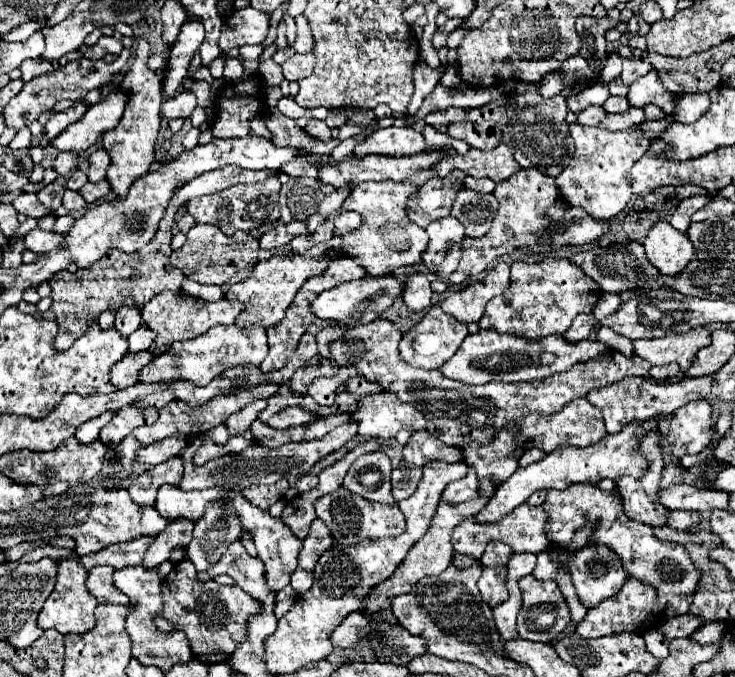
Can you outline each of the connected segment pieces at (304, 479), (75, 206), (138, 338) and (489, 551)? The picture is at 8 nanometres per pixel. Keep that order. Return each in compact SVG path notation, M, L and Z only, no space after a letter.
M302 475L300 479L298 479L298 483L296 483L296 489L298 489L298 493L304 493L304 491L310 491L310 489L314 489L318 485L318 477L316 475Z
M66 189L66 193L64 193L64 199L62 199L62 205L66 207L66 211L78 211L78 209L82 209L84 205L86 205L86 201L82 199L82 195L80 193L76 193L76 191L70 191L70 189Z
M136 329L130 337L128 337L128 351L130 353L138 353L138 351L148 351L152 347L152 341L154 341L154 331L150 329Z
M490 543L480 559L484 567L504 567L512 555L512 549L502 543Z

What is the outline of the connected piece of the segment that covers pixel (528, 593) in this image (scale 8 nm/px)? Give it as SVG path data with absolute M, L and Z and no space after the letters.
M526 575L520 579L520 591L522 591L522 609L518 615L518 633L522 639L538 641L538 643L550 643L552 639L558 639L564 627L572 621L570 619L570 607L566 605L566 599L562 597L562 591L558 589L556 581L538 581L532 575Z

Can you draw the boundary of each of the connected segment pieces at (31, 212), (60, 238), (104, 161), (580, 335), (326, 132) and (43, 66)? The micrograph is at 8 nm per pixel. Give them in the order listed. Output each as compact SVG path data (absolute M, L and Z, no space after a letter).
M20 193L20 195L12 201L12 207L14 207L18 213L28 215L28 217L36 217L36 219L52 213L50 209L46 209L46 207L36 199L34 193Z
M34 229L26 235L26 249L34 251L34 253L50 253L56 249L66 247L66 239L62 233L54 233L54 231L42 231L42 229Z
M96 149L90 157L88 157L88 163L90 163L90 171L88 171L88 179L92 183L96 181L102 181L106 177L106 169L110 165L110 155L104 151L104 149Z
M578 315L578 317L574 319L574 323L572 323L572 327L564 333L564 337L566 337L566 339L570 339L570 341L586 339L586 337L590 335L592 325L594 325L592 315Z
M308 119L308 125L306 125L306 131L312 135L312 137L318 137L322 141L328 141L332 135L330 135L330 127L322 121L322 119Z
M30 59L20 65L24 83L28 83L32 77L38 77L42 73L50 73L54 69L58 69L58 61L46 61L46 59Z

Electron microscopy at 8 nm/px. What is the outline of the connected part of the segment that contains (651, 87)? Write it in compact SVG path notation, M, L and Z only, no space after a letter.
M656 69L642 75L640 79L636 79L630 85L628 101L630 101L632 107L644 107L646 103L654 103L654 105L662 107L666 113L672 113L672 109L676 105L674 103L674 93L664 87Z

